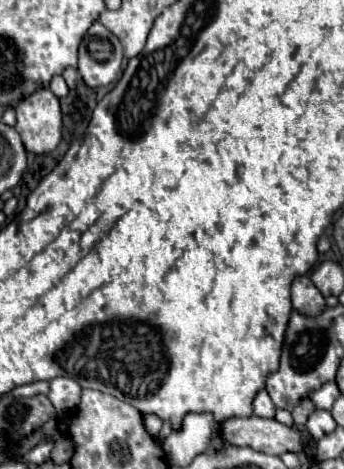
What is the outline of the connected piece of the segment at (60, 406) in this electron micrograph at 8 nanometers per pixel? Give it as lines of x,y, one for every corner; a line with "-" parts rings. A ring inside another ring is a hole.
55,377
51,383
51,391
49,391
49,401
53,403
55,411
63,417
67,413
71,413
81,399
81,385
71,379
71,377

